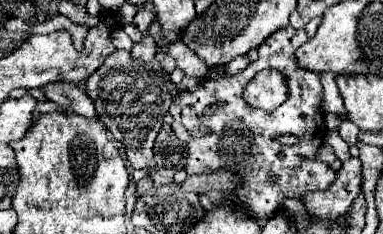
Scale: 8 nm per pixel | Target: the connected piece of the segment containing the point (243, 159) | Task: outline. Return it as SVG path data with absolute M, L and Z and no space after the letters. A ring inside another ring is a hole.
M321 17L311 19L303 29L293 29L287 25L285 29L279 29L271 37L265 39L265 43L257 49L257 61L249 63L249 67L233 77L221 77L217 81L203 81L195 91L181 93L173 99L173 105L169 109L173 117L173 133L177 139L187 143L187 173L213 173L219 169L227 169L231 173L237 173L243 177L243 185L235 189L237 201L229 197L229 193L223 193L223 197L237 205L241 211L251 211L255 217L269 217L277 209L283 207L283 197L297 197L301 199L307 191L325 189L329 181L333 181L333 173L329 165L317 161L317 149L323 143L325 123L323 123L323 87L321 87L321 75L315 71L303 71L295 61L295 49L301 47L305 41L309 41L317 27L321 23ZM275 67L287 77L289 85L289 99L275 111L267 113L261 109L255 109L247 105L243 99L245 85L263 69ZM191 105L197 111L197 117L201 123L209 125L213 135L205 137L191 137L181 121L181 109ZM213 105L219 105L217 109L209 111ZM275 177L277 181L271 181ZM245 199L245 201L239 201Z

